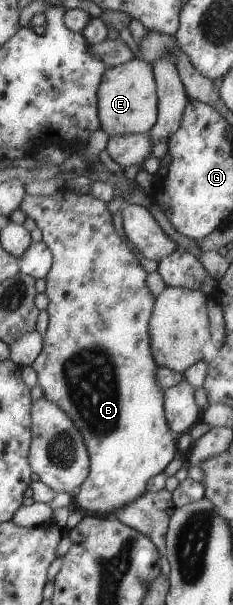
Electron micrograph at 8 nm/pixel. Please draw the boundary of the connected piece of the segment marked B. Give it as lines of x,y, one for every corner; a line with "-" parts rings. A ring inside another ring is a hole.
57,190
47,197
41,197
39,195
25,195
23,201
19,203
19,211
23,212
23,215
29,217
35,222
35,226
41,230
42,243
47,245
49,252
52,255
51,267
45,277
44,291
45,297
47,297
47,314
49,315
49,323
47,323
47,329
42,335
42,347
41,352
33,361
31,361
30,367
35,369
36,381
43,396
47,401
55,403
63,413
67,413
67,417
73,421
73,425
77,425
79,433
84,438
85,447
87,447
87,455
89,455
89,471
87,477
75,493
72,498
76,505
86,511
87,515
96,515
97,517
111,517
115,509
119,507
127,507
129,503
133,503
133,499
141,497
145,493
145,485
147,481
162,473
168,463
175,457
176,441
175,436
169,430
165,421
163,413
163,405
161,397
163,397
163,390
155,381
155,371
157,371
157,365
151,357
149,349
149,335
147,333
149,317
151,316
151,309
154,303
154,297
151,295
151,291
145,287
145,277
148,275
143,271
143,267
139,265
139,261
135,258
135,255
130,251
130,244
123,237
119,237
115,232
112,225
112,218
107,211
106,203
102,203
99,199
93,195
92,192
86,192
79,190
78,192
61,191

